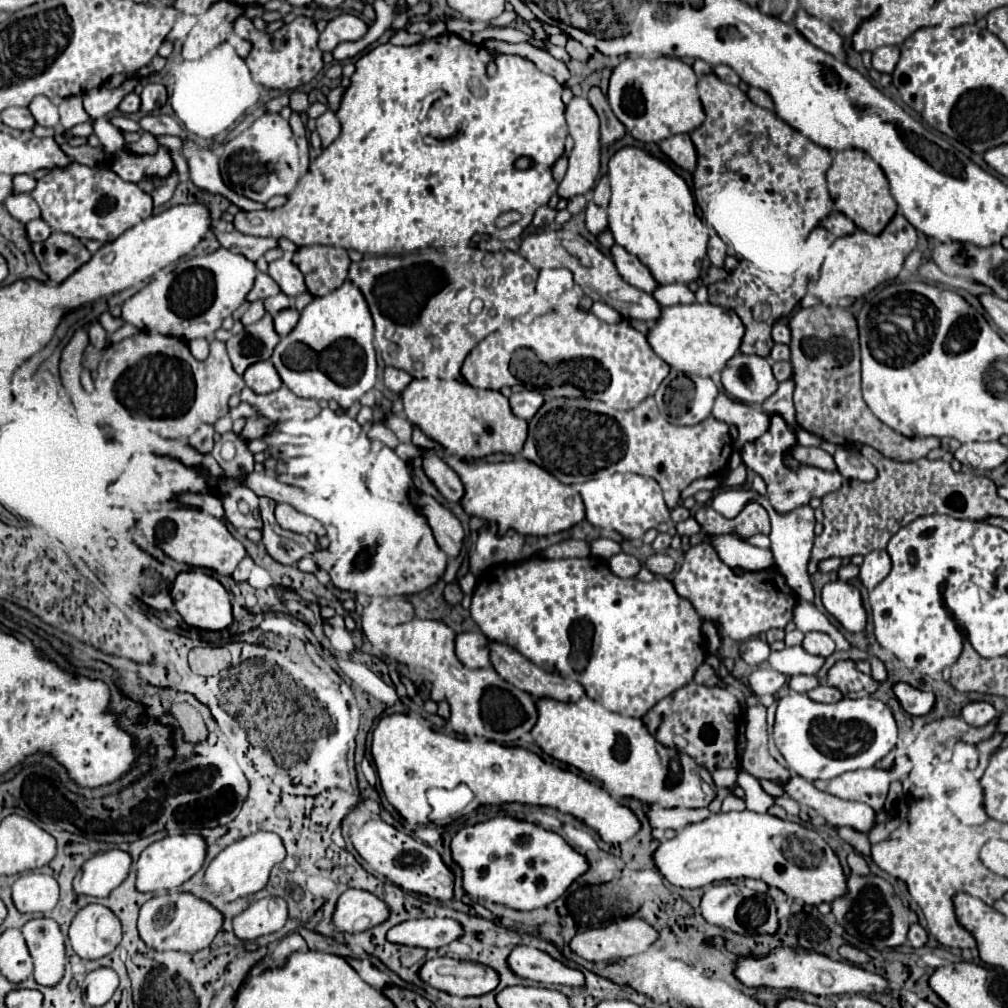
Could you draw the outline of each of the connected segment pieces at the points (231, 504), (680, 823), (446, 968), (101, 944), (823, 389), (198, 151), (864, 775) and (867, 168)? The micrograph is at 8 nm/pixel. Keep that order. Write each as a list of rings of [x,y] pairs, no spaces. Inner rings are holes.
[[[231,486],[223,494],[223,506],[227,520],[235,528],[263,530],[263,520],[259,514],[259,498],[247,486]]]
[[[651,808],[649,812],[649,822],[653,828],[661,828],[661,830],[683,830],[689,824],[701,822],[705,818],[709,818],[709,810],[707,808],[699,808],[699,810],[687,810],[687,808]]]
[[[433,958],[421,968],[421,980],[453,996],[483,996],[499,986],[499,974],[477,962]]]
[[[87,904],[71,922],[69,942],[85,960],[107,956],[121,942],[121,922],[107,906]]]
[[[813,306],[797,310],[791,320],[791,360],[795,378],[797,422],[811,434],[833,444],[867,444],[885,458],[911,462],[939,446],[939,438],[907,438],[877,420],[861,396],[861,364],[857,322],[841,308]]]
[[[183,138],[183,148],[181,148],[181,154],[183,158],[187,160],[187,166],[189,166],[189,174],[191,174],[191,180],[195,182],[195,186],[211,192],[211,194],[223,194],[225,198],[229,198],[233,204],[237,204],[241,210],[249,212],[249,210],[261,210],[265,208],[263,204],[259,202],[253,202],[245,196],[239,196],[235,194],[233,190],[229,190],[223,180],[221,180],[221,174],[219,174],[219,160],[217,156],[211,152],[211,150],[205,150],[205,148],[199,148],[195,146],[193,140],[189,138]]]
[[[899,766],[891,772],[869,768],[869,770],[845,772],[829,782],[817,782],[817,786],[837,798],[865,802],[865,804],[871,804],[873,810],[883,810],[889,784],[893,780],[901,780],[903,776],[907,776],[907,770]]]
[[[849,148],[835,154],[833,164],[827,172],[827,186],[833,198],[835,210],[843,212],[849,220],[855,222],[859,230],[865,230],[869,234],[879,234],[887,226],[887,222],[895,216],[897,204],[889,192],[887,178],[881,170],[881,166],[863,150]]]

